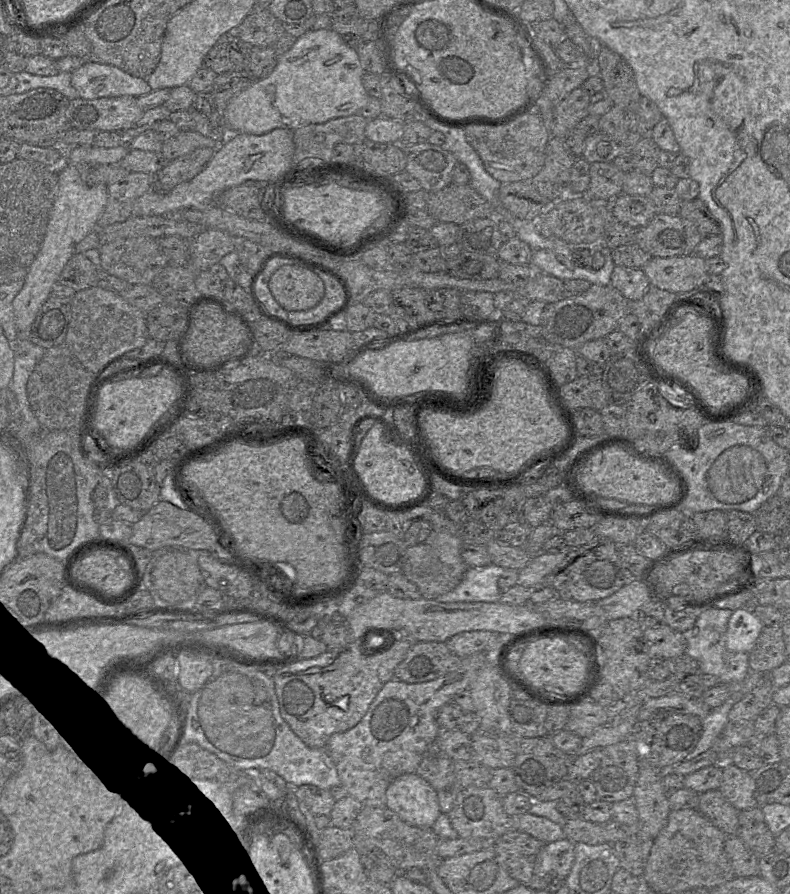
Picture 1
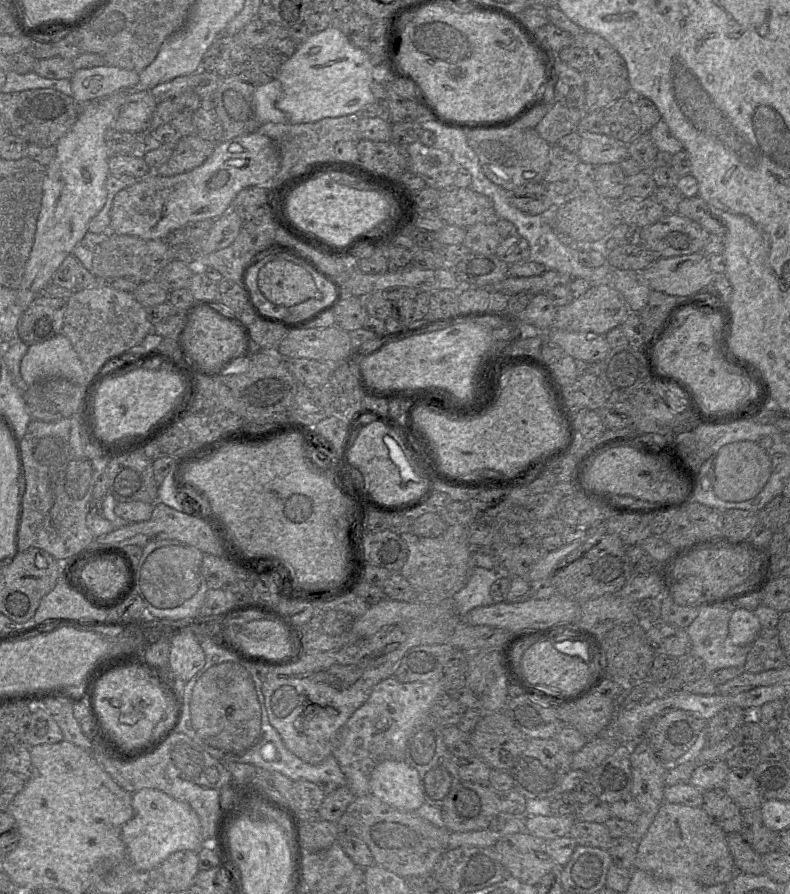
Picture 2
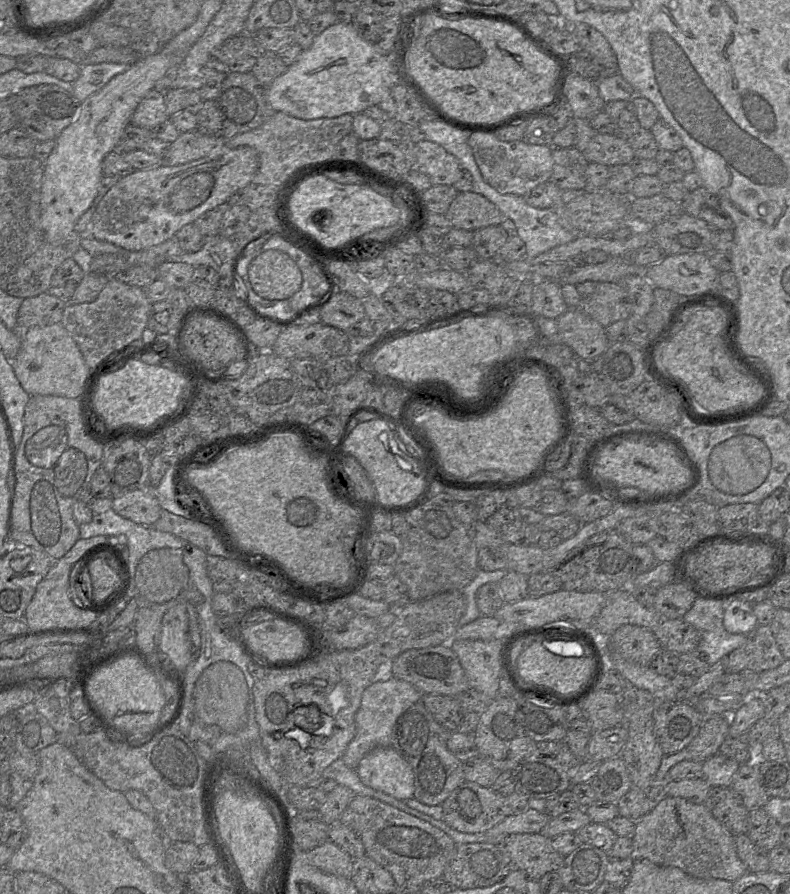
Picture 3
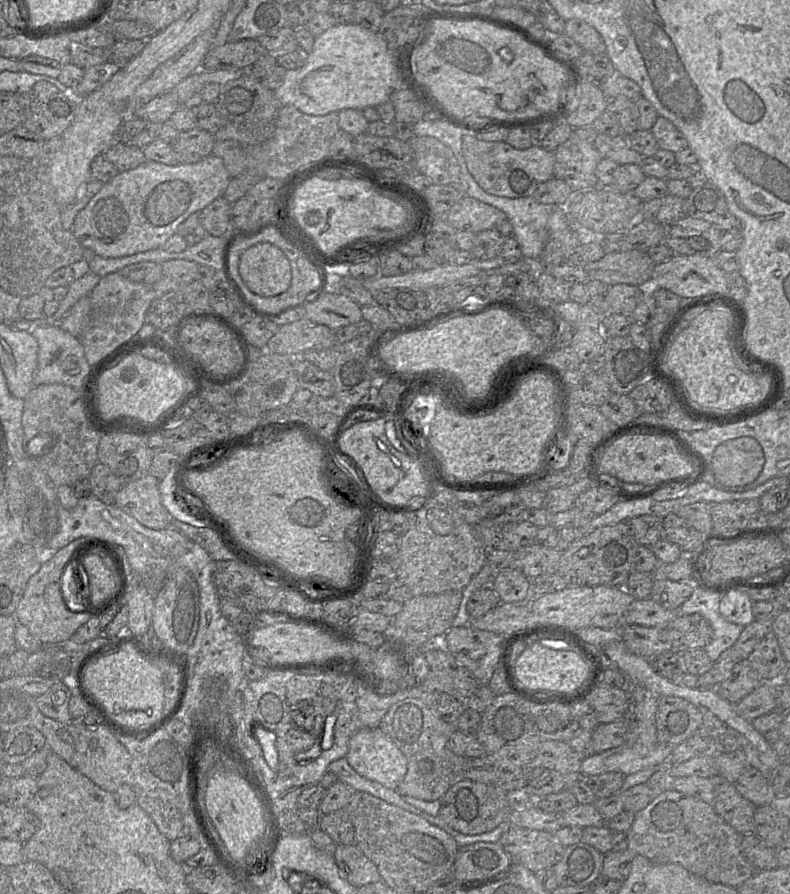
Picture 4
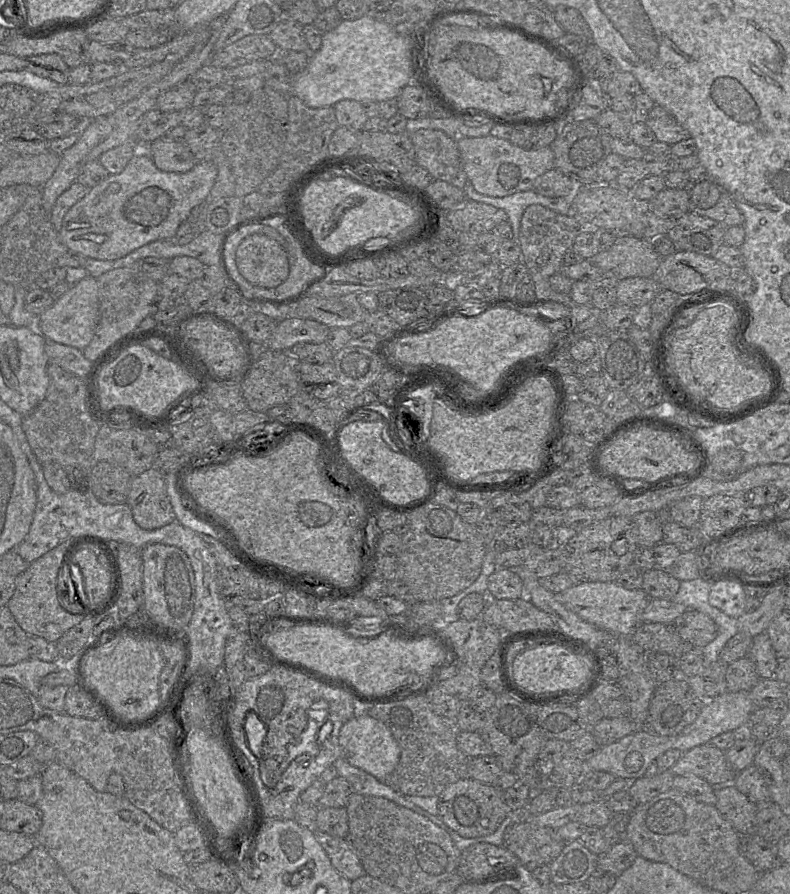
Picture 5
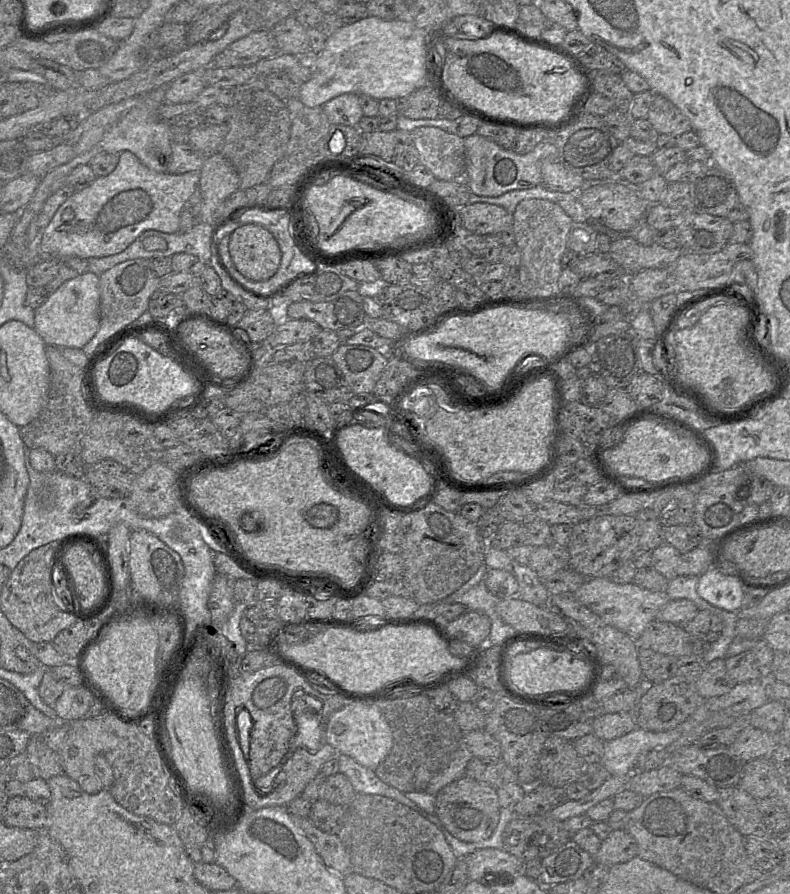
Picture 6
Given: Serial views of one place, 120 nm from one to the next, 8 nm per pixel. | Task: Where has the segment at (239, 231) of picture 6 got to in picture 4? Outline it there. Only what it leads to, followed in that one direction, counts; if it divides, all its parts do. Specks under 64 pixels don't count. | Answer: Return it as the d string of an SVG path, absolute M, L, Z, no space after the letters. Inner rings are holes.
M268 242L257 243L241 255L239 273L247 287L262 297L278 296L291 285L290 261L279 247Z

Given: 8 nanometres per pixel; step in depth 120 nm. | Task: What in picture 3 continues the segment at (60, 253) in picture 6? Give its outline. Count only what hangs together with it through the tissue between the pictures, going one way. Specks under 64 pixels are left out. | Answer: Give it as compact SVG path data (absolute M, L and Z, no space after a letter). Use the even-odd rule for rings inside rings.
M220 144L207 156L178 166L156 166L134 171L121 177L102 197L90 222L89 234L129 251L139 251L174 238L185 225L194 223L201 215L218 207L226 206L228 199L237 191L252 183L259 168L259 156L251 147L230 148Z

